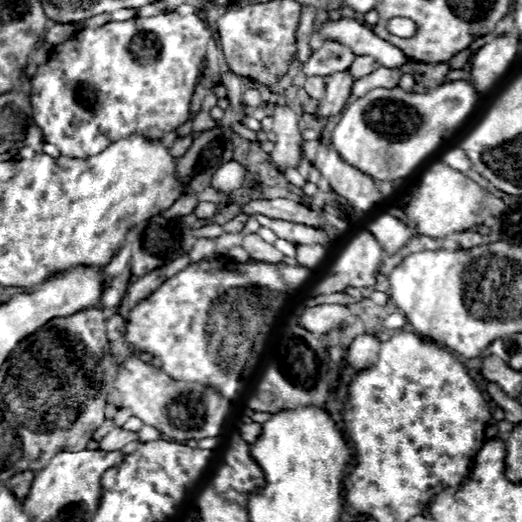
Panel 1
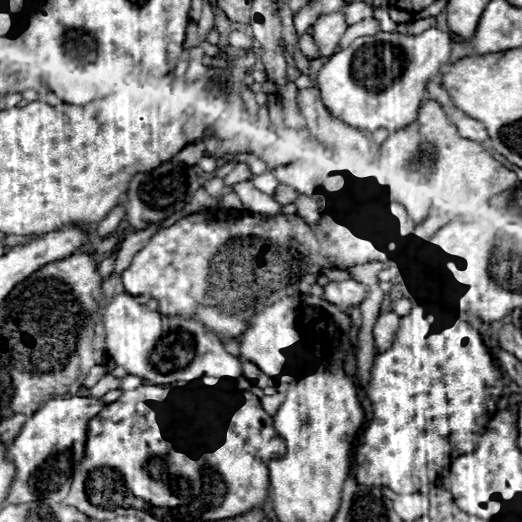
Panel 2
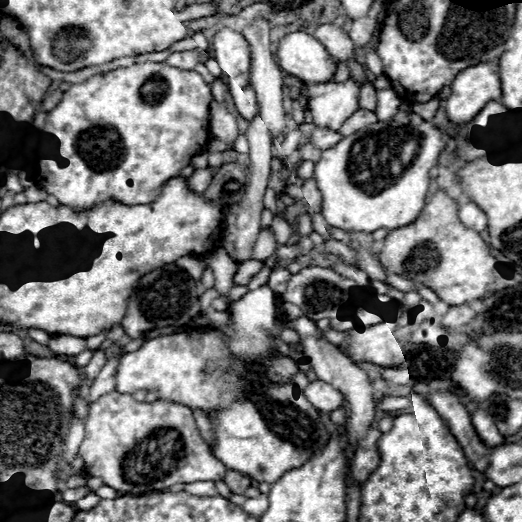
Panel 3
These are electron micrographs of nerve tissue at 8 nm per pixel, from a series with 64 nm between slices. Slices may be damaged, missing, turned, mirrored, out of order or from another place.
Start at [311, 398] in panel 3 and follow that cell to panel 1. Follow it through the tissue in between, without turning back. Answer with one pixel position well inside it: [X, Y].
[324, 318]

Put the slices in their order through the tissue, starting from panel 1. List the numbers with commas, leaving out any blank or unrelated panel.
1, 2, 3

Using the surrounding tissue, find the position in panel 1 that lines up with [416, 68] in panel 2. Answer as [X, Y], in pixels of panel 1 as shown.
[437, 125]

